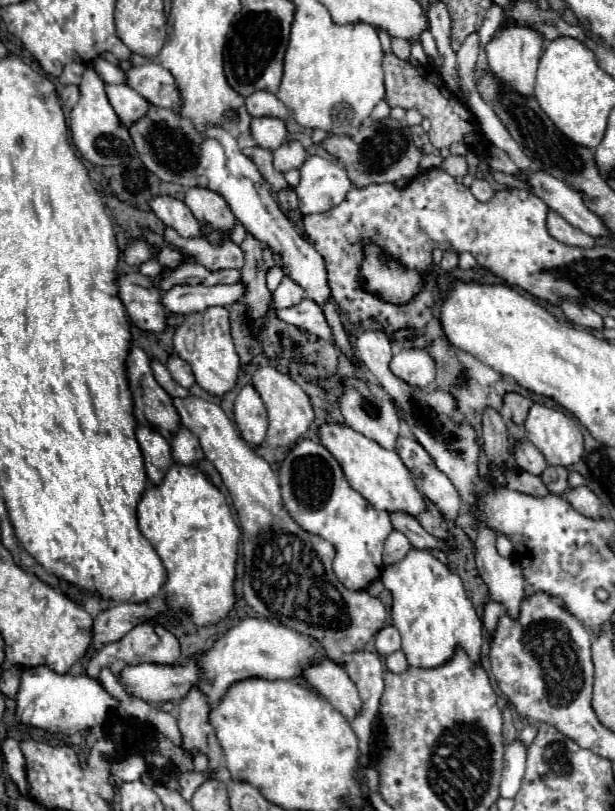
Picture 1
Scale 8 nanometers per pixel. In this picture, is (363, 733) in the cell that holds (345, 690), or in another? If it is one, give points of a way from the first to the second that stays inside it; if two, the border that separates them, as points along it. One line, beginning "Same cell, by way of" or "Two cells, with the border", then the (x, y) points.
Two cells, with the border (338, 663), (356, 685), (363, 702), (360, 715), (351, 723)

